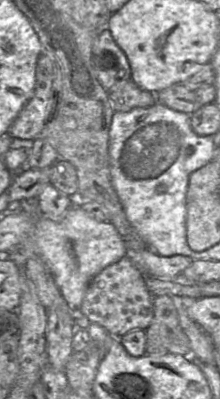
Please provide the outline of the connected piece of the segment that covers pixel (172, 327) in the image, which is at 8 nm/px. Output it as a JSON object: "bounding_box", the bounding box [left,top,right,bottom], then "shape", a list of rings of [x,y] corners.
{"bounding_box":[145,296,191,356],"shape":[[[153,296],[154,317],[145,330],[146,354],[191,356],[190,340],[180,325],[172,296]]]}

